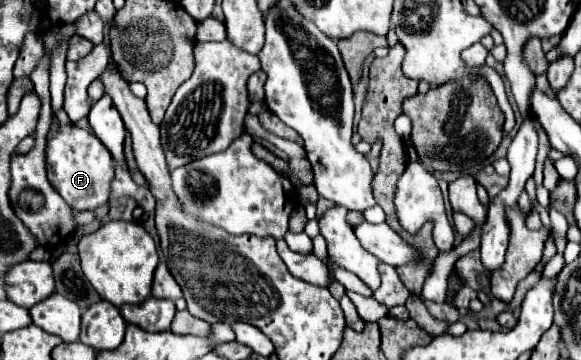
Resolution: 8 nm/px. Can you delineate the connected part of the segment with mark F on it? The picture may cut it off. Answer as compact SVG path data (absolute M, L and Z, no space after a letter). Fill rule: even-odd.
M73 122L59 124L55 136L47 140L45 156L49 182L73 210L95 210L109 200L111 180L115 178L115 164L111 152L105 148L103 142L99 142L95 134L85 128L79 128Z

